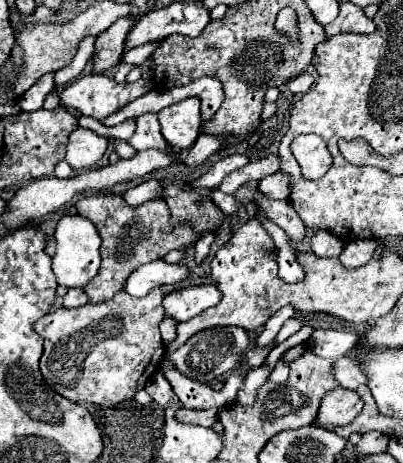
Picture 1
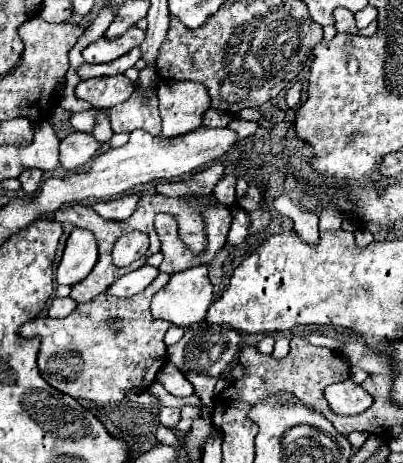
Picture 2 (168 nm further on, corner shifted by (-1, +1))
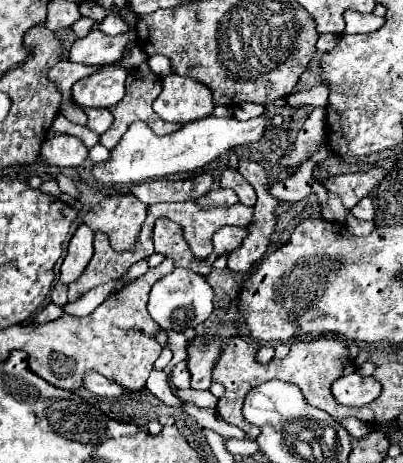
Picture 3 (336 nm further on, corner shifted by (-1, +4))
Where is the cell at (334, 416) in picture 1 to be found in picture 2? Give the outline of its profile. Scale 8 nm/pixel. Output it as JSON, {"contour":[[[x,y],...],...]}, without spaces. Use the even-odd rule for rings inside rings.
{"contour":[[[345,380],[345,382],[339,382],[339,384],[327,386],[325,388],[325,398],[327,398],[331,410],[335,414],[341,414],[341,416],[361,414],[373,404],[371,394],[365,392],[353,380]]]}

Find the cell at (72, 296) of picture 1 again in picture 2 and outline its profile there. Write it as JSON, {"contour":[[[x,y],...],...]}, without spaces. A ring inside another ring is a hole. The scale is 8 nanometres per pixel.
{"contour":[[[53,298],[51,306],[49,306],[49,316],[51,318],[63,318],[63,316],[69,316],[73,310],[75,310],[77,302],[73,298]]]}

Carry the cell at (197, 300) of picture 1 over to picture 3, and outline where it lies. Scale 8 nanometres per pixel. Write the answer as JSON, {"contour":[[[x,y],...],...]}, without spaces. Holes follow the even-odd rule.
{"contour":[[[173,269],[169,275],[159,279],[149,293],[149,315],[163,331],[189,331],[199,323],[207,321],[213,313],[213,291],[205,277],[195,275],[191,269]]]}

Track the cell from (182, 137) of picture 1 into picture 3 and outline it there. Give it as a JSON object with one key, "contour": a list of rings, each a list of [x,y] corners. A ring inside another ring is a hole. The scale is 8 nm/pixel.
{"contour":[[[169,75],[163,79],[163,91],[153,101],[153,111],[163,121],[191,123],[209,117],[213,111],[211,89],[191,77]]]}

